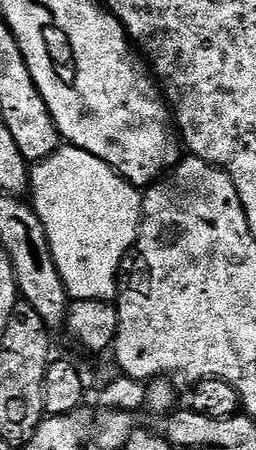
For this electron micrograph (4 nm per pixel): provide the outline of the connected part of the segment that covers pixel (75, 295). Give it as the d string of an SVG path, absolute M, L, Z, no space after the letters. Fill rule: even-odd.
M60 146L52 156L45 157L31 168L29 200L45 226L45 234L49 234L49 246L63 285L67 287L68 297L71 300L114 301L120 291L115 281L119 276L119 267L127 251L130 248L132 251L139 239L139 222L143 214L140 189L101 162L101 158L80 148Z

